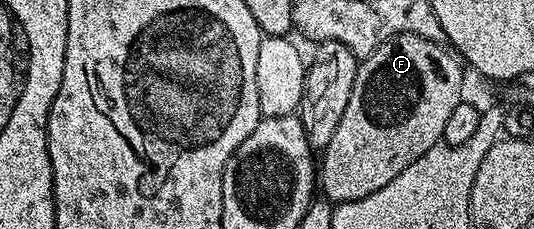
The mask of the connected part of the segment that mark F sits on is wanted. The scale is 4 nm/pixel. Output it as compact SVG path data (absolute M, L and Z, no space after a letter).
M415 34L393 36L364 57L357 66L347 110L343 110L343 118L339 118L335 134L331 134L331 142L323 149L325 157L319 160L319 188L325 191L326 198L333 200L334 205L367 198L367 194L383 190L391 178L403 174L415 158L442 143L455 106L463 102L461 87L465 84L465 76L461 68L462 61L445 44L436 44Z

